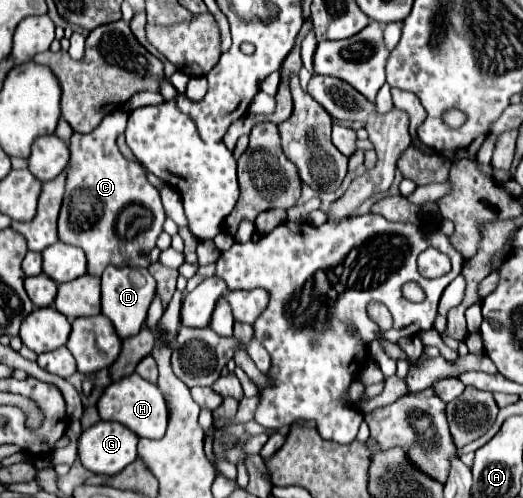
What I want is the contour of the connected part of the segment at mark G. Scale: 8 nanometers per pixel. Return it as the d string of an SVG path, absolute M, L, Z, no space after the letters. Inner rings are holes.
M99 420L83 430L77 452L81 464L93 474L119 474L137 458L137 434L119 422Z

